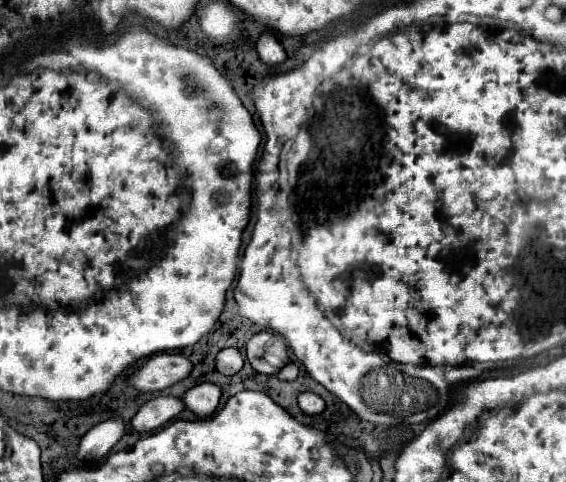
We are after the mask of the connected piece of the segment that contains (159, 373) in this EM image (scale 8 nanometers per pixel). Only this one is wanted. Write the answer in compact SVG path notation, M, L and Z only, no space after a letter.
M158 353L152 355L142 369L130 377L130 385L138 391L162 391L182 379L192 371L192 361L178 353Z

